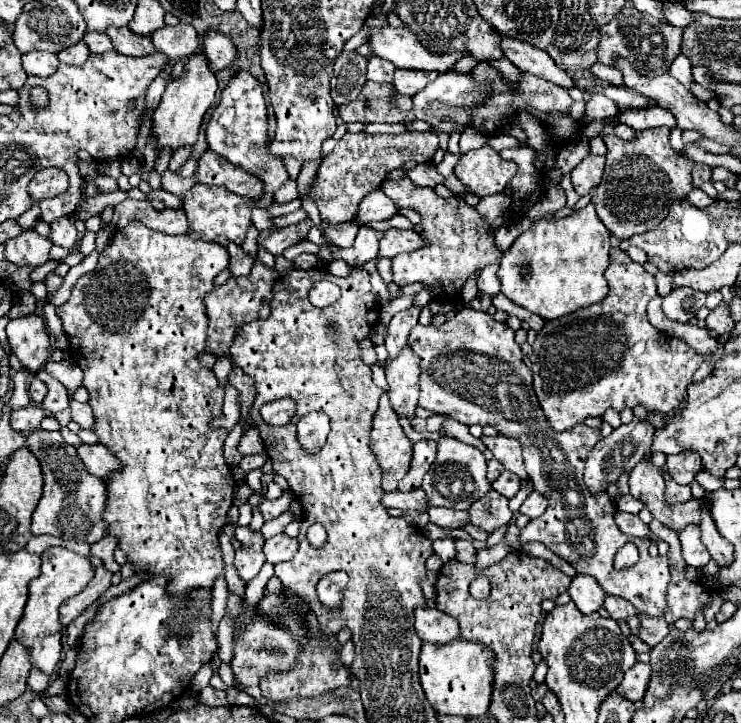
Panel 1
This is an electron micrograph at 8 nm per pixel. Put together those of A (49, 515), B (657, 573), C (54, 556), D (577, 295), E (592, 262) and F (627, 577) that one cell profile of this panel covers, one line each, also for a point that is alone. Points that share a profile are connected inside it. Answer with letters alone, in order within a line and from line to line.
A
B F
C
D E

